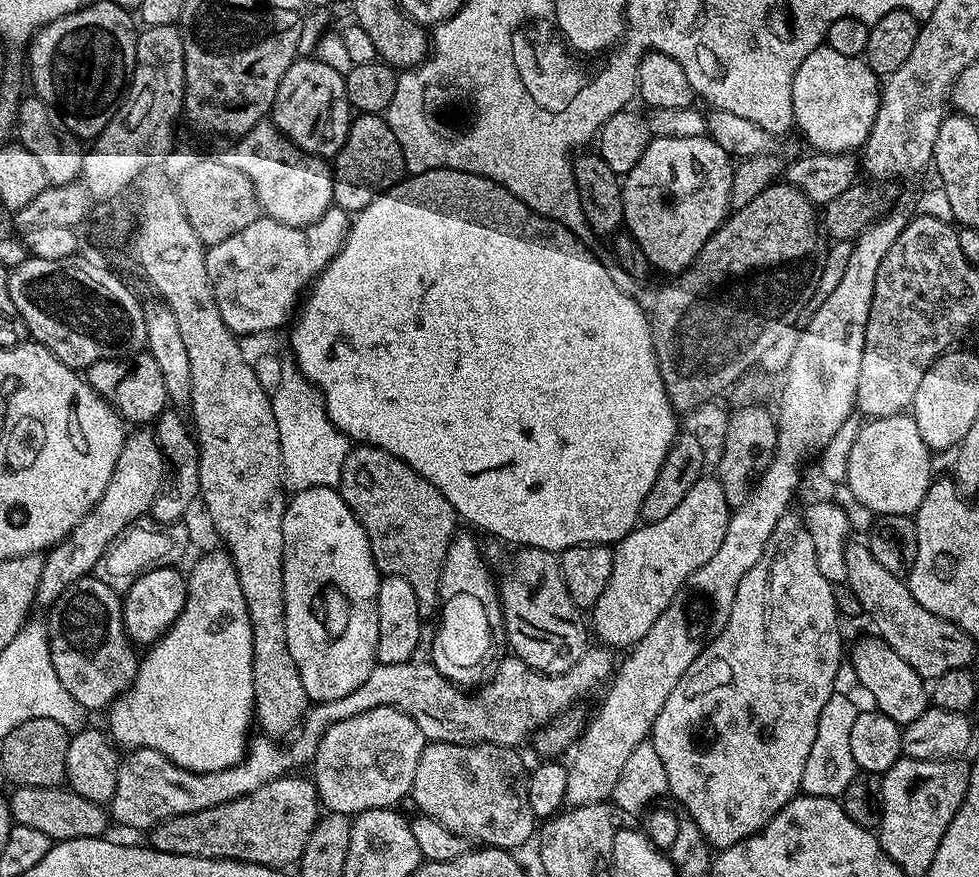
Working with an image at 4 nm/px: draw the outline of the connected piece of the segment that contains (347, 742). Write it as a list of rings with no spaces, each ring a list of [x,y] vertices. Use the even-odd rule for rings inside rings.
[[[375,708],[374,710],[366,710],[362,714],[354,714],[352,718],[346,718],[327,728],[322,734],[320,745],[315,756],[310,761],[310,778],[316,783],[316,789],[320,794],[321,805],[328,812],[341,812],[343,816],[357,816],[359,812],[366,810],[378,810],[379,808],[396,808],[399,805],[399,800],[409,795],[412,791],[412,783],[414,782],[414,770],[418,770],[418,758],[422,758],[422,750],[425,746],[424,735],[422,730],[414,722],[414,718],[410,718],[402,710],[397,708]]]

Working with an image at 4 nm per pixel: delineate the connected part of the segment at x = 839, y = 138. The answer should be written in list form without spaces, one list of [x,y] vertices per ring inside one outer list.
[[[827,42],[819,44],[792,79],[792,119],[818,152],[855,153],[868,141],[880,105],[881,77],[860,56],[840,54]]]

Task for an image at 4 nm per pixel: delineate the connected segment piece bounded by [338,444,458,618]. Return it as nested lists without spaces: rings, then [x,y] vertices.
[[[375,444],[349,447],[338,491],[366,530],[378,571],[406,578],[418,598],[418,614],[432,618],[440,600],[440,580],[445,579],[446,554],[457,535],[454,506],[409,464]]]

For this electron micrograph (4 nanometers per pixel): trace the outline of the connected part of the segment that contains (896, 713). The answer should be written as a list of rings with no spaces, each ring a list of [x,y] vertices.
[[[869,634],[852,648],[852,672],[856,680],[872,695],[875,711],[886,714],[898,725],[914,722],[918,714],[930,707],[930,688],[919,674],[905,662],[899,654],[894,654],[892,647],[875,634]]]

